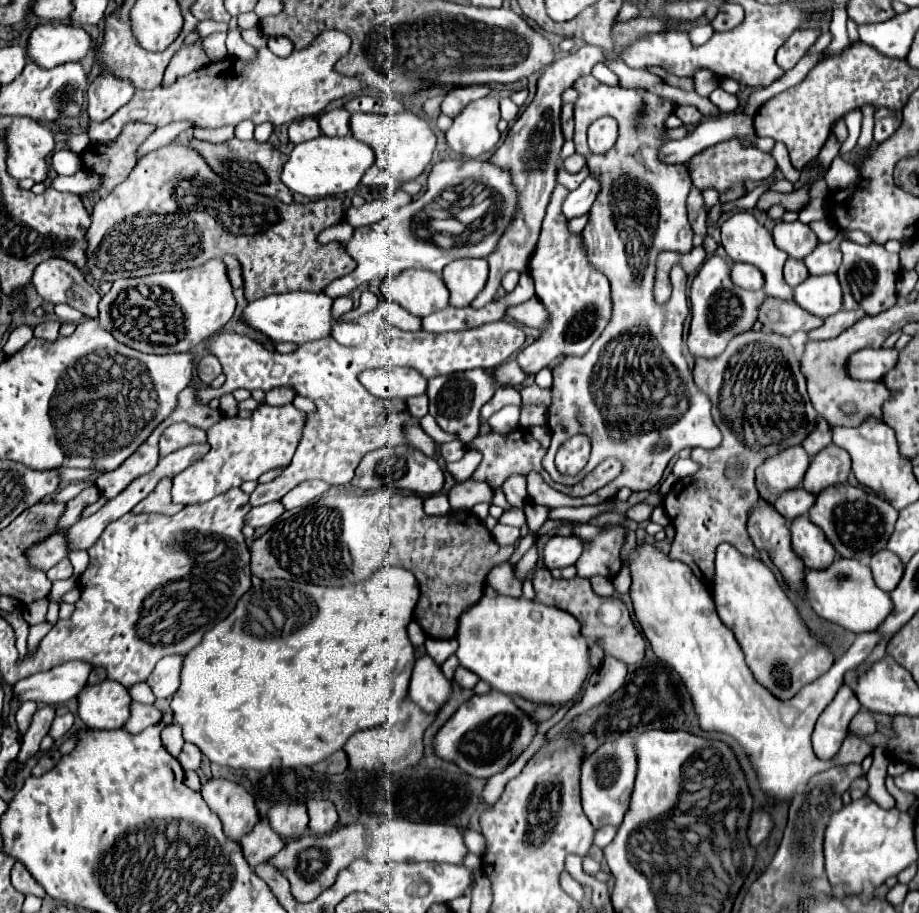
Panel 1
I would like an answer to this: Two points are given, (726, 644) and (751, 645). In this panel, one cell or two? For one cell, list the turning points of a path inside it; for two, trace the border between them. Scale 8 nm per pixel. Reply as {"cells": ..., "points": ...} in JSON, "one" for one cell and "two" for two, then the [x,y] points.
{"cells":"two","points":[[711,592],[716,611],[724,625],[732,630],[736,641],[740,644],[749,670],[754,674],[756,681],[774,695]]}

